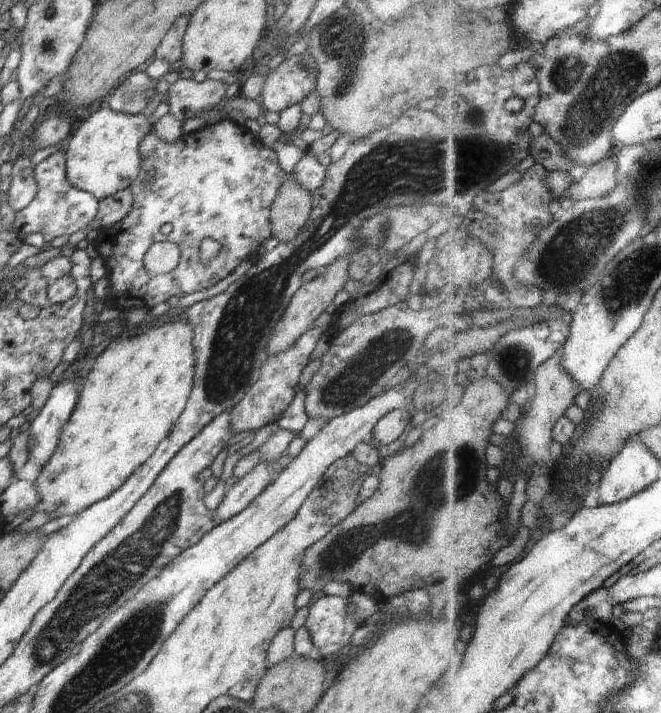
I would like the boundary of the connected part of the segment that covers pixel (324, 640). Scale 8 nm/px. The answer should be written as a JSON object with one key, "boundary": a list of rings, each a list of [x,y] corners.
{"boundary":[[[324,595],[310,606],[303,626],[326,660],[350,649],[352,634],[361,624],[348,598]]]}

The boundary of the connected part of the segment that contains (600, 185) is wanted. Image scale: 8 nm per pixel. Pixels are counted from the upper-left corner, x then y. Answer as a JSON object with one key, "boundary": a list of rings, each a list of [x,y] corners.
{"boundary":[[[608,156],[598,164],[589,166],[581,180],[574,181],[563,195],[577,202],[608,196],[618,186],[618,163]]]}

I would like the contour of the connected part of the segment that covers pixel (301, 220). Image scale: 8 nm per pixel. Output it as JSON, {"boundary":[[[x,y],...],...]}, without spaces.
{"boundary":[[[291,174],[286,176],[270,209],[272,236],[276,236],[280,243],[296,238],[310,216],[312,202],[311,193],[298,186]]]}

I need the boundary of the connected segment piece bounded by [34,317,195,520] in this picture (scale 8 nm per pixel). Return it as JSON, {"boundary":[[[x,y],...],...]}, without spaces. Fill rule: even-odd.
{"boundary":[[[182,317],[178,322],[168,322],[168,324],[162,324],[162,326],[158,326],[158,328],[152,327],[150,332],[144,332],[144,334],[140,334],[140,336],[136,336],[136,338],[123,337],[114,340],[114,342],[96,358],[96,362],[88,366],[86,378],[82,380],[82,388],[76,407],[70,419],[62,428],[54,454],[52,454],[52,457],[45,463],[42,473],[34,482],[38,494],[40,494],[40,507],[50,514],[52,520],[64,515],[70,514],[70,516],[72,516],[72,514],[83,512],[90,506],[100,502],[100,500],[104,500],[104,498],[110,496],[110,494],[120,488],[139,467],[142,467],[142,464],[156,452],[156,448],[168,437],[168,434],[170,434],[172,428],[176,425],[176,422],[185,410],[193,388],[195,359],[193,356],[192,340],[193,329],[187,324],[186,319]]]}

